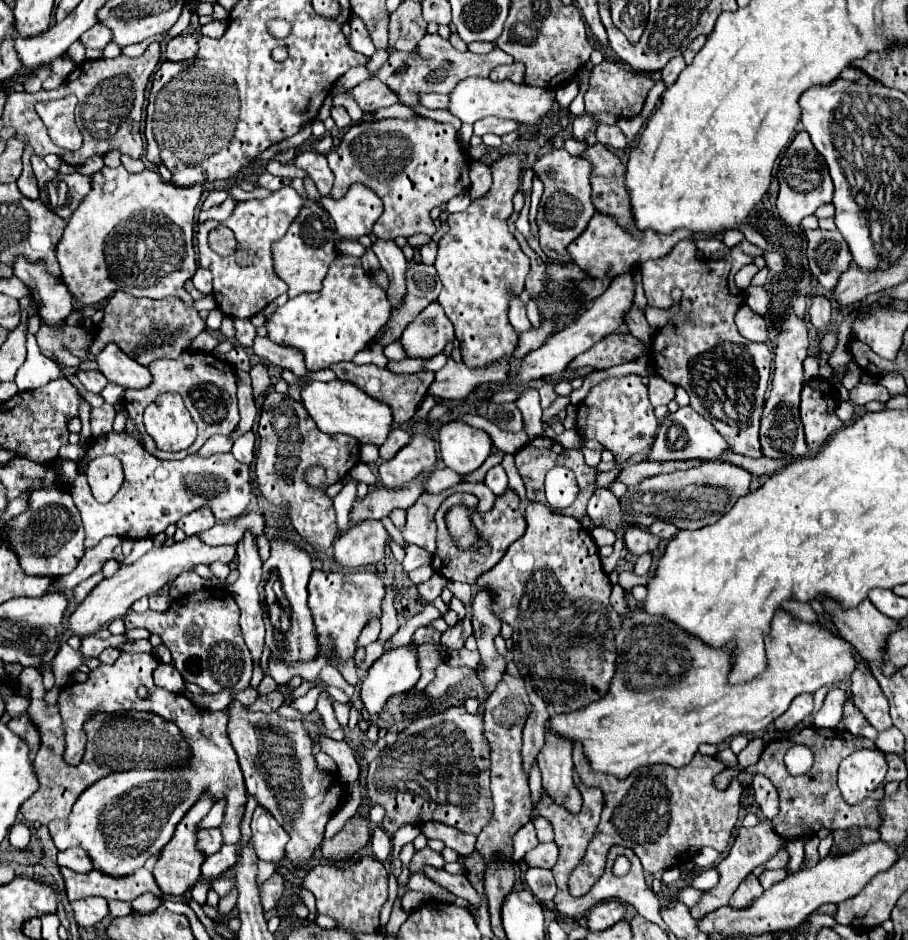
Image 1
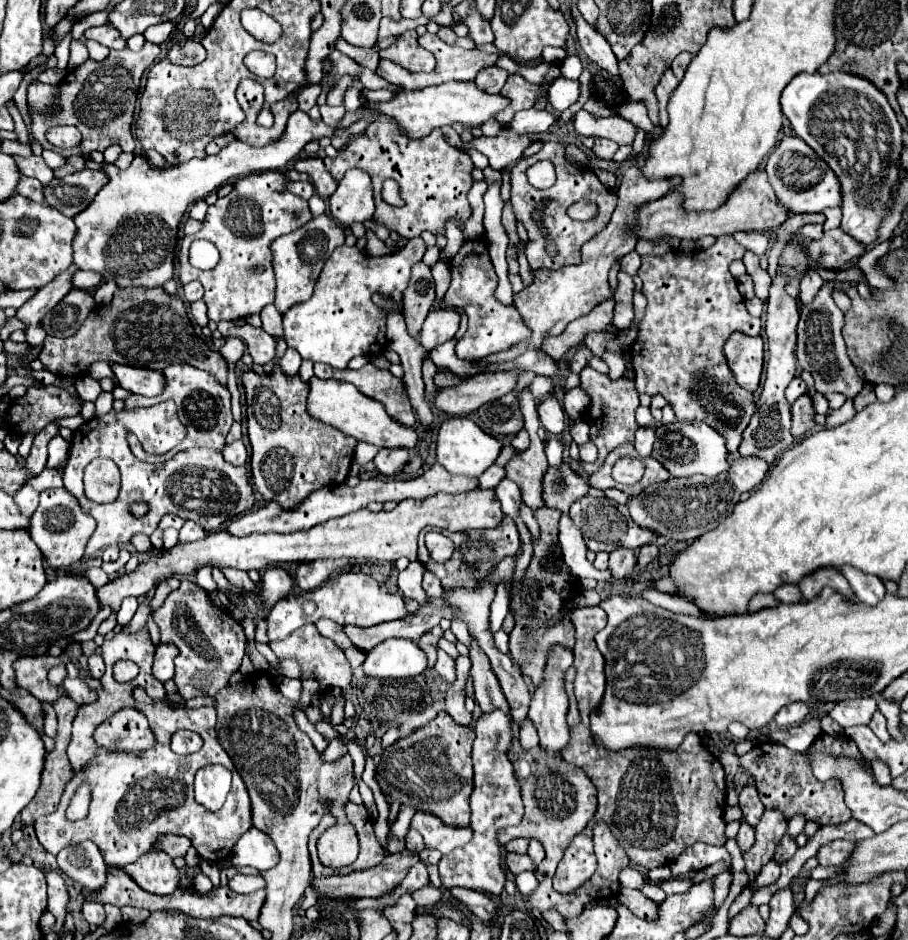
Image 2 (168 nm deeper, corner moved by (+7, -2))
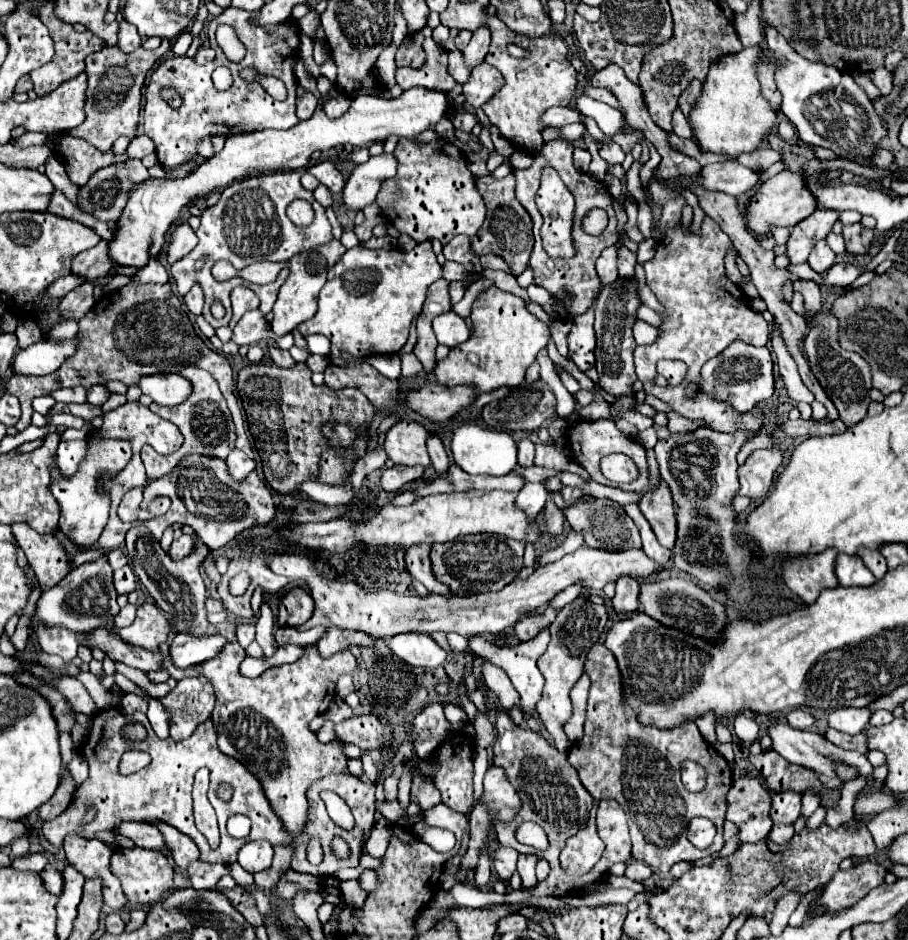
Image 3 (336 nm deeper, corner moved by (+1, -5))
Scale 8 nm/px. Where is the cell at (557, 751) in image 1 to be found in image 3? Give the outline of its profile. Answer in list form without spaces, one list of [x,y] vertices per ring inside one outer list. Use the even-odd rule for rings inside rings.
[[[579,596],[571,604],[561,608],[557,618],[549,626],[549,634],[551,634],[549,646],[543,652],[543,656],[537,660],[537,666],[539,666],[539,670],[541,670],[543,678],[545,678],[545,688],[543,688],[541,700],[537,702],[535,710],[537,710],[539,718],[541,718],[541,722],[545,724],[547,732],[551,734],[553,744],[555,744],[555,748],[559,752],[567,752],[571,748],[571,742],[563,734],[563,724],[567,722],[567,718],[571,718],[569,692],[571,692],[573,684],[579,680],[579,676],[583,674],[583,662],[585,662],[587,652],[605,634],[607,618],[609,618],[609,614],[607,614],[605,606],[593,604],[585,596]]]

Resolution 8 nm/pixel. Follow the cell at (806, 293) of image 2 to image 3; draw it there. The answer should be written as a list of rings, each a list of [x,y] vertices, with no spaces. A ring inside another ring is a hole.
[[[819,240],[817,244],[815,244],[815,248],[813,248],[813,252],[809,254],[809,266],[817,272],[817,274],[823,274],[825,270],[829,270],[831,266],[833,266],[833,262],[835,262],[835,254],[833,254],[833,250],[827,246],[827,242],[825,240]]]

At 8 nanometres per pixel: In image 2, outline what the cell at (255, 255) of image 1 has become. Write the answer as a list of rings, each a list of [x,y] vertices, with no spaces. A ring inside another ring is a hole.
[[[261,171],[251,173],[247,177],[239,177],[235,181],[233,191],[227,197],[217,199],[215,205],[209,207],[207,217],[203,221],[203,229],[195,235],[185,235],[181,241],[179,253],[179,279],[181,283],[201,281],[205,287],[203,301],[207,305],[207,315],[213,321],[237,321],[245,319],[253,313],[259,313],[265,305],[275,299],[275,283],[271,269],[269,243],[279,235],[287,235],[301,227],[301,223],[311,221],[311,211],[307,201],[285,191],[285,177],[277,171]],[[195,239],[211,241],[219,253],[221,261],[211,271],[195,269],[189,263],[189,245]]]

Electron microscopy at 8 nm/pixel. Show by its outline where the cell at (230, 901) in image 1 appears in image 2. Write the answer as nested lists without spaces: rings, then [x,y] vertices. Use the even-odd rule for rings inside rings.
[[[237,873],[237,875],[233,876],[229,881],[229,887],[231,887],[233,891],[241,894],[257,891],[257,889],[261,889],[263,885],[265,885],[265,879],[263,879],[263,877],[251,877],[251,875],[243,875],[240,873]]]

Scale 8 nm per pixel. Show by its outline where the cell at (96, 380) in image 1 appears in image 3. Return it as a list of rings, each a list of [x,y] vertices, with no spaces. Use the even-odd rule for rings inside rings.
[[[93,386],[91,390],[87,390],[87,402],[89,404],[95,404],[95,406],[101,406],[101,404],[107,402],[109,394],[111,392],[105,386]]]

